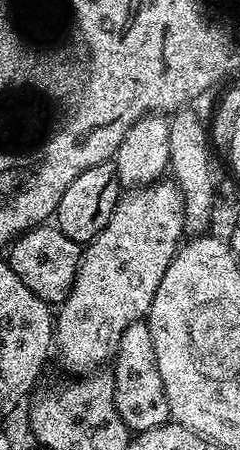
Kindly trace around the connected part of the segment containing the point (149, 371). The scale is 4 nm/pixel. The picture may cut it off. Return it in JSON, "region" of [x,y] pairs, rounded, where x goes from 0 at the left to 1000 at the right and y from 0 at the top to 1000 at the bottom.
{"region":[[[613,716],[550,718],[508,740],[475,791],[467,853],[475,856],[475,900],[492,922],[533,947],[538,960],[579,962],[608,953],[671,949],[704,938],[692,864],[675,864],[675,838],[658,829],[658,793],[642,793],[642,749],[625,749]]]}

